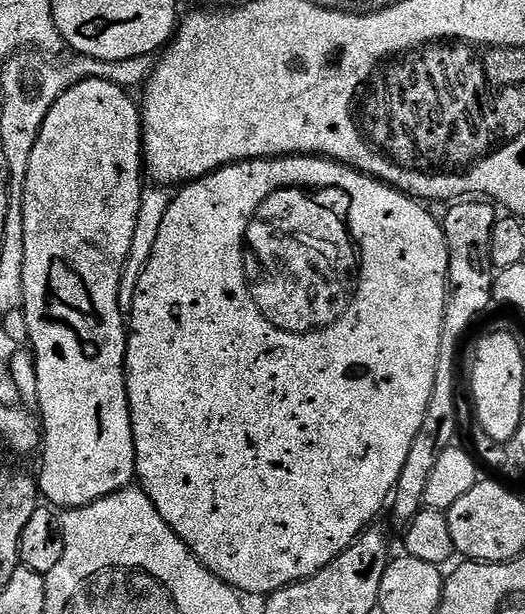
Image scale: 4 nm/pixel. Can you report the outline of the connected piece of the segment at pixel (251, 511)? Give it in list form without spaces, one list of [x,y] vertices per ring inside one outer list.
[[[293,155],[274,159],[247,159],[244,163],[231,163],[220,171],[212,171],[202,179],[194,180],[178,188],[174,192],[169,209],[165,209],[165,221],[161,221],[161,233],[157,233],[157,245],[153,245],[153,253],[141,273],[141,281],[137,281],[137,293],[133,297],[133,305],[129,308],[129,330],[127,332],[127,400],[131,410],[131,428],[135,442],[135,479],[138,486],[153,501],[157,513],[187,543],[189,550],[203,562],[207,568],[221,581],[225,581],[244,596],[260,595],[266,597],[279,591],[291,583],[300,583],[311,575],[316,575],[333,562],[341,552],[372,526],[371,523],[379,514],[384,514],[389,500],[397,485],[397,477],[401,477],[401,468],[409,457],[409,449],[413,446],[413,437],[417,437],[421,429],[421,421],[425,421],[425,413],[429,409],[429,397],[433,397],[433,385],[437,377],[437,361],[441,349],[441,329],[447,304],[447,270],[449,269],[449,249],[445,241],[443,224],[434,219],[426,211],[424,204],[411,198],[404,191],[399,191],[379,179],[336,163],[334,159],[316,157],[314,155]]]

